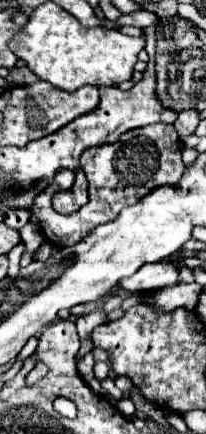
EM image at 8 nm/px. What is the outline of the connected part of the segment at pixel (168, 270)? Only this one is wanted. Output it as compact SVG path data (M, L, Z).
M149 263L147 267L141 267L135 275L121 279L119 287L129 293L155 291L165 285L177 283L177 275L179 275L179 271L175 269L173 263Z

